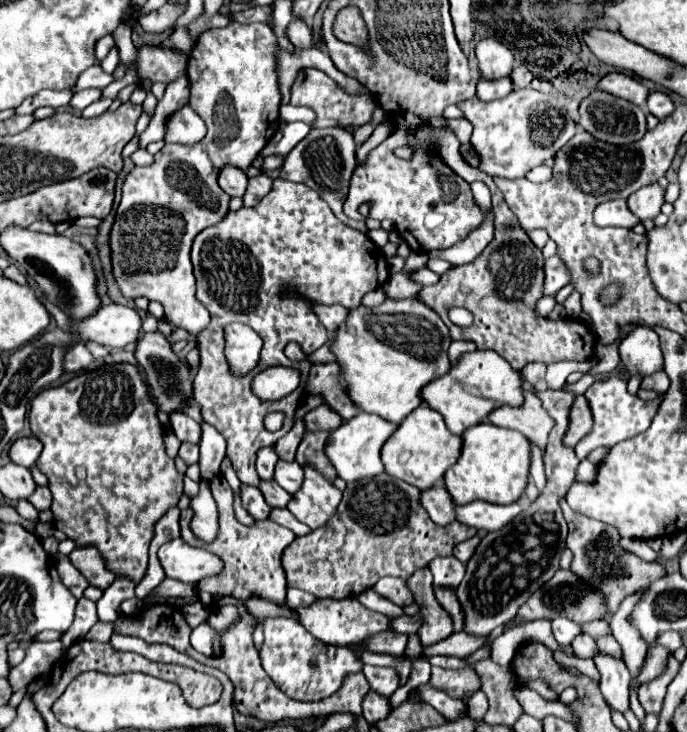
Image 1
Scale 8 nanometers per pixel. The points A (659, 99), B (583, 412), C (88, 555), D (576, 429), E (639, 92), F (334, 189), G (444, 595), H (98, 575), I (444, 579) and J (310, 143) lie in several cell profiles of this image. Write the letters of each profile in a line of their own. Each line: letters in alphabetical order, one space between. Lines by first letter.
A
B D
C H
E
F J
G
I

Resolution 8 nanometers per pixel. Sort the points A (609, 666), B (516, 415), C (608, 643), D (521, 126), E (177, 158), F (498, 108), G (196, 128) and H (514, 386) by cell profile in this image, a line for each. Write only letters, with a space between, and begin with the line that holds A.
A
B
C
D F
E
G
H

